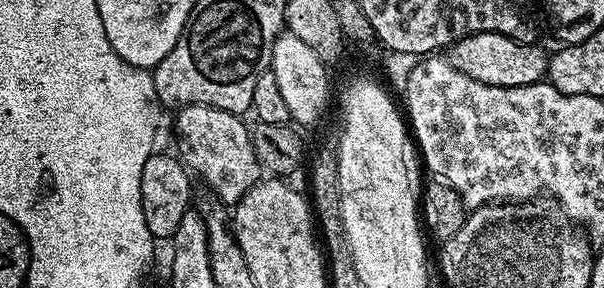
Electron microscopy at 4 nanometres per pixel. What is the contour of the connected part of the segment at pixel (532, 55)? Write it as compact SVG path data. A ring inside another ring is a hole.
M483 32L457 40L450 49L450 59L459 72L478 82L507 88L530 86L541 83L548 74L549 53L540 47L539 43L523 44L497 32Z

